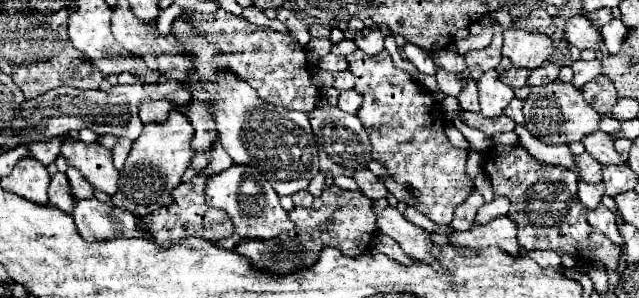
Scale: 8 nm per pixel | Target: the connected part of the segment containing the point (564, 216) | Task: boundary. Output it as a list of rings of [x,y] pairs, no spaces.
[[[494,145],[484,161],[484,171],[488,173],[494,195],[506,195],[512,209],[508,217],[518,227],[518,243],[526,251],[552,249],[558,255],[574,255],[586,261],[598,261],[608,273],[614,273],[620,263],[622,247],[614,245],[600,233],[592,229],[586,221],[586,209],[580,205],[576,195],[578,177],[574,171],[564,167],[552,167],[538,163],[520,145]]]

